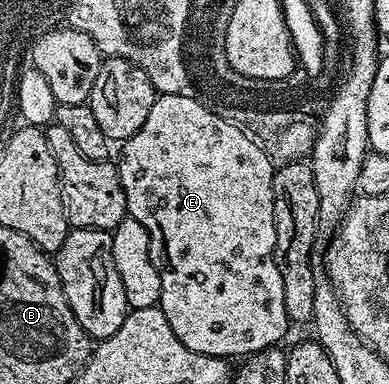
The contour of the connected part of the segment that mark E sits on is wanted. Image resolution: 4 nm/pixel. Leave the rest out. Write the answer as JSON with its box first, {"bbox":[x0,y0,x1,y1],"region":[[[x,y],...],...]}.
{"bbox":[116,93,288,361],"region":[[[190,93],[181,95],[158,95],[149,111],[144,125],[132,133],[130,139],[121,144],[122,156],[116,159],[116,166],[120,173],[120,185],[124,185],[124,197],[129,218],[140,221],[144,229],[148,229],[150,238],[150,252],[152,261],[160,273],[160,297],[158,302],[168,317],[168,325],[172,325],[172,333],[188,345],[196,353],[204,353],[212,357],[220,357],[227,361],[233,360],[233,355],[249,357],[269,347],[281,344],[286,335],[288,320],[284,309],[284,281],[280,278],[280,269],[274,259],[276,249],[276,225],[274,224],[274,184],[275,164],[264,153],[246,132],[241,131],[226,119],[222,119],[213,109],[201,99],[193,99]]]}

